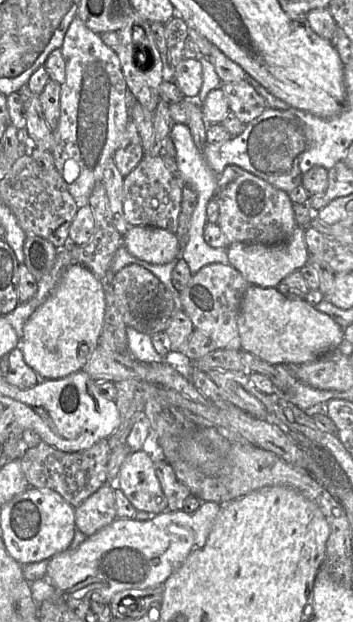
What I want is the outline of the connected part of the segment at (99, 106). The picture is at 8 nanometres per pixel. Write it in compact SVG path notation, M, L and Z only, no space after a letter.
M78 16L73 19L65 34L61 52L65 61L66 77L61 85L60 117L58 126L53 131L52 154L55 168L66 183L77 206L82 207L88 204L88 197L94 187L102 182L106 163L113 158L119 146L119 140L130 120L127 84L116 52L102 41L99 34L90 30Z

